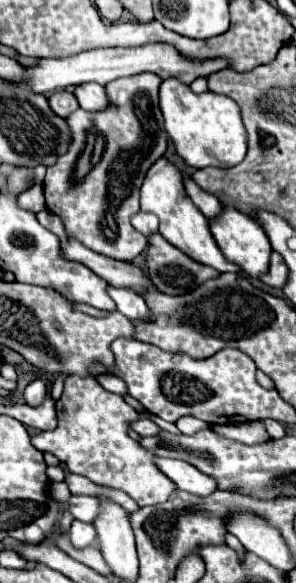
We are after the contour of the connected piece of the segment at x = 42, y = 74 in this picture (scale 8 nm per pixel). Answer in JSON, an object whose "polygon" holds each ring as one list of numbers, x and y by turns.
{"polygon":[[149,43,149,45,143,45,143,47,131,47,131,49,127,49,127,47,107,47,107,49,83,51,83,53,71,55,71,57,63,57,63,59,41,59,35,67,29,67,23,83,27,83,37,93,49,95,49,93,65,89,69,85,81,85,81,83,89,83,89,81,95,81,99,85,107,85,107,83,111,83,113,79,119,79,119,77,131,77,131,75,137,75,137,73,151,71,151,73,161,75,163,79,177,77,177,79,181,79,183,83,189,85,195,77,211,75,211,73,221,71,225,67,227,67,227,61,223,61,223,59,201,61,201,63,187,61,167,43]]}

